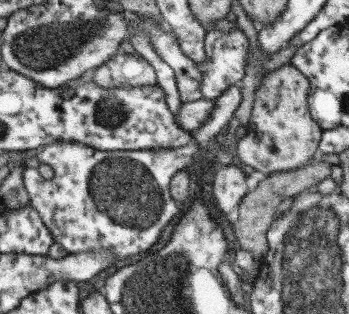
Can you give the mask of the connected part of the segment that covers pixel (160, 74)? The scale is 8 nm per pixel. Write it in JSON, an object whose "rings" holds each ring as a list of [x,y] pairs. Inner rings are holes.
{"rings":[[[134,27],[132,31],[136,33],[136,35],[132,33],[132,37],[130,37],[132,47],[134,47],[136,53],[152,67],[156,85],[158,85],[158,87],[162,89],[162,93],[164,93],[166,109],[170,111],[170,115],[178,117],[178,115],[180,115],[182,101],[180,101],[180,93],[178,93],[178,89],[176,89],[176,75],[174,75],[172,67],[166,65],[166,63],[156,55],[156,51],[152,51],[150,41],[148,41],[148,37],[140,31],[140,27]]]}

